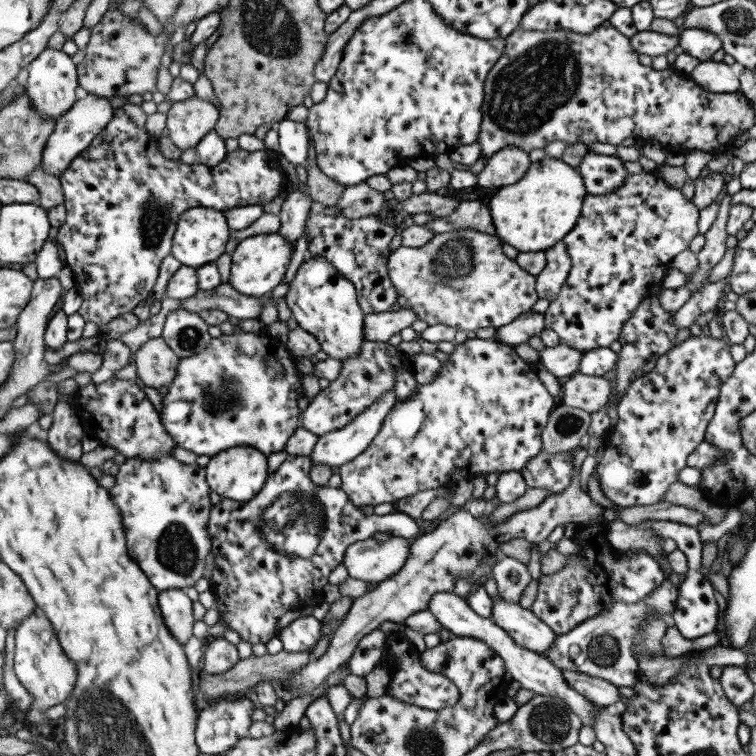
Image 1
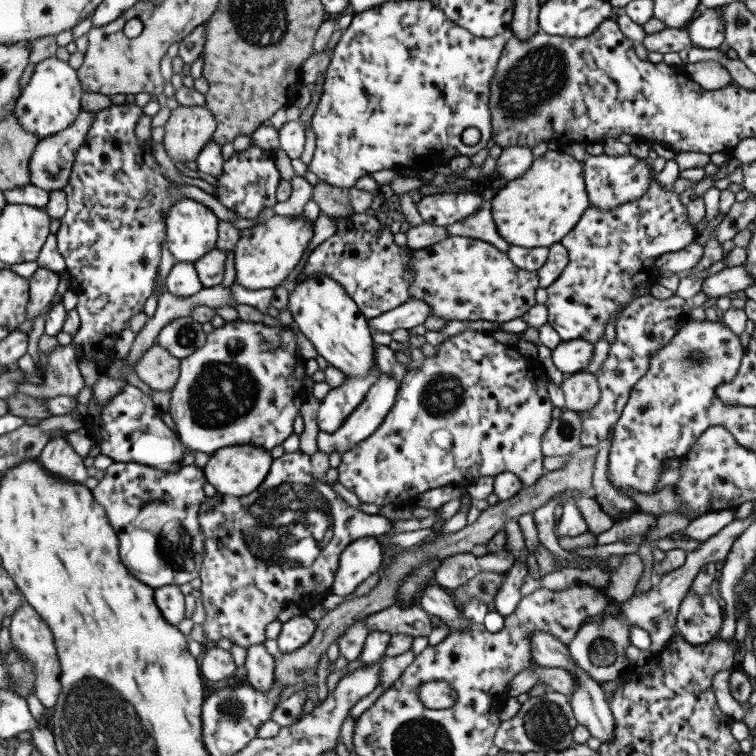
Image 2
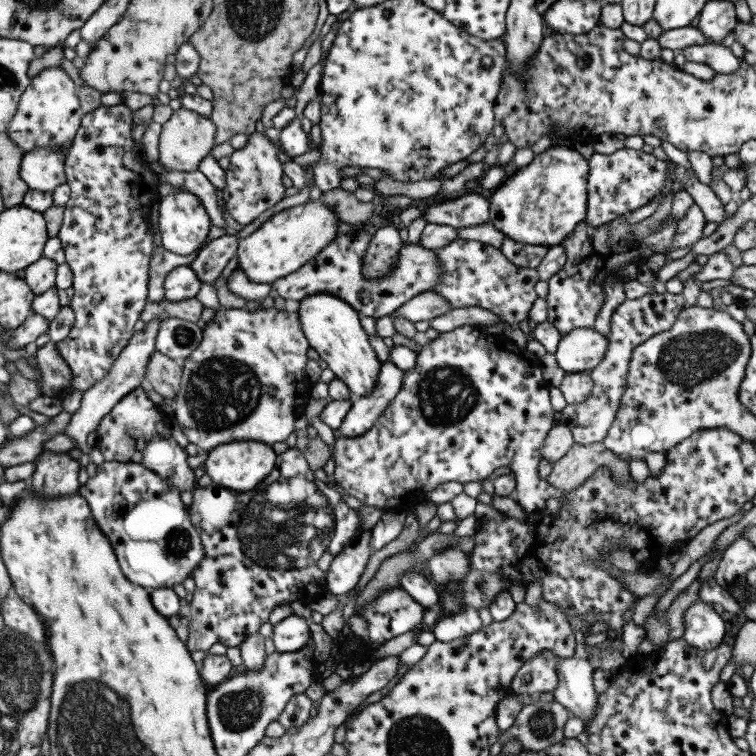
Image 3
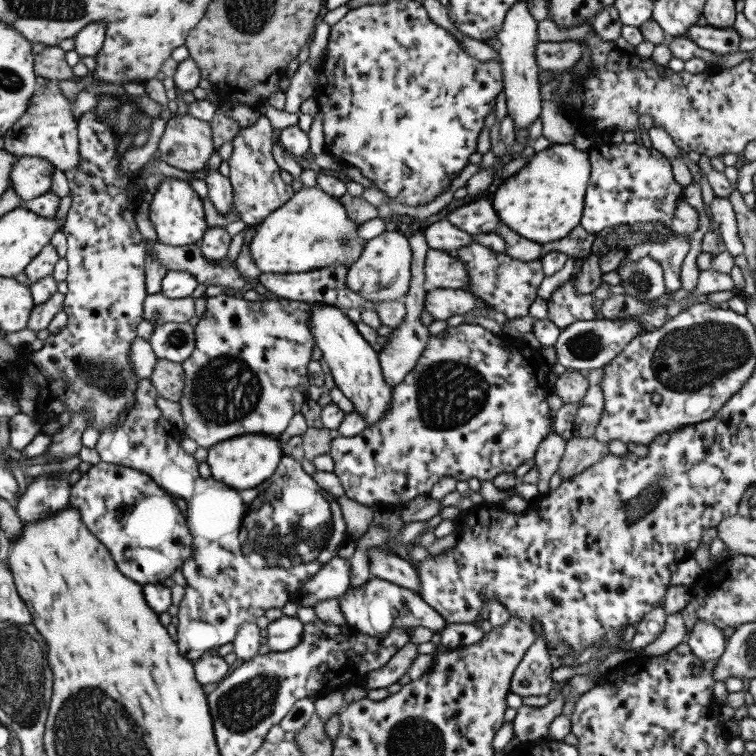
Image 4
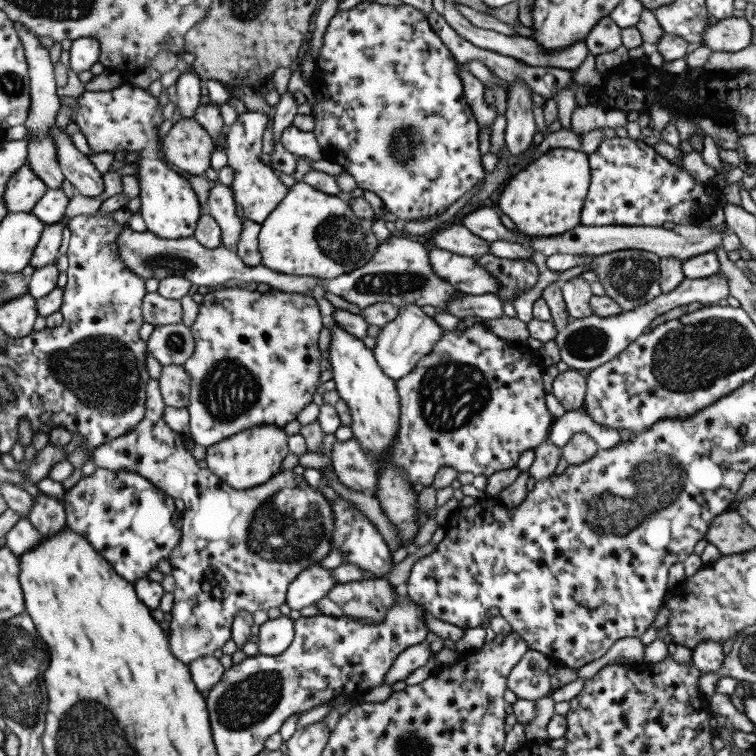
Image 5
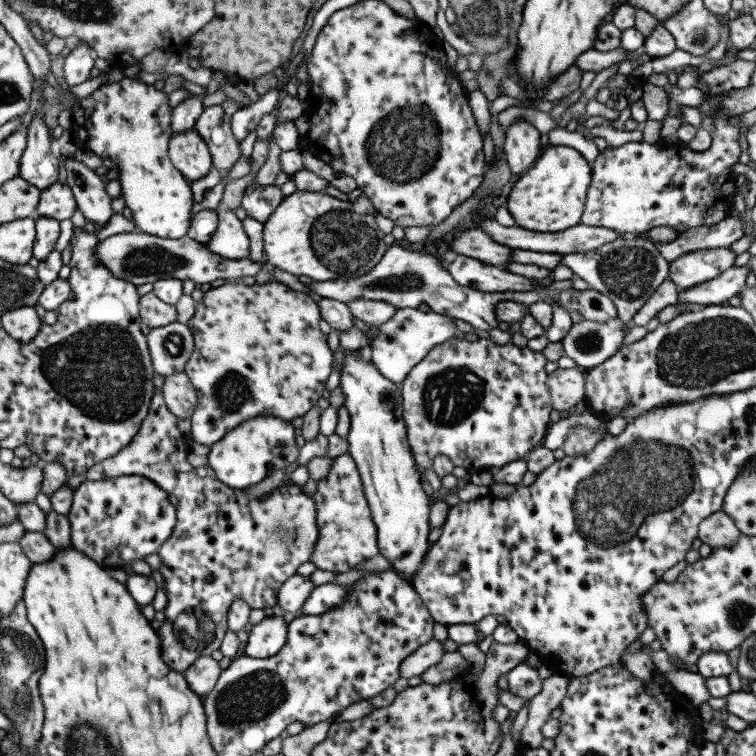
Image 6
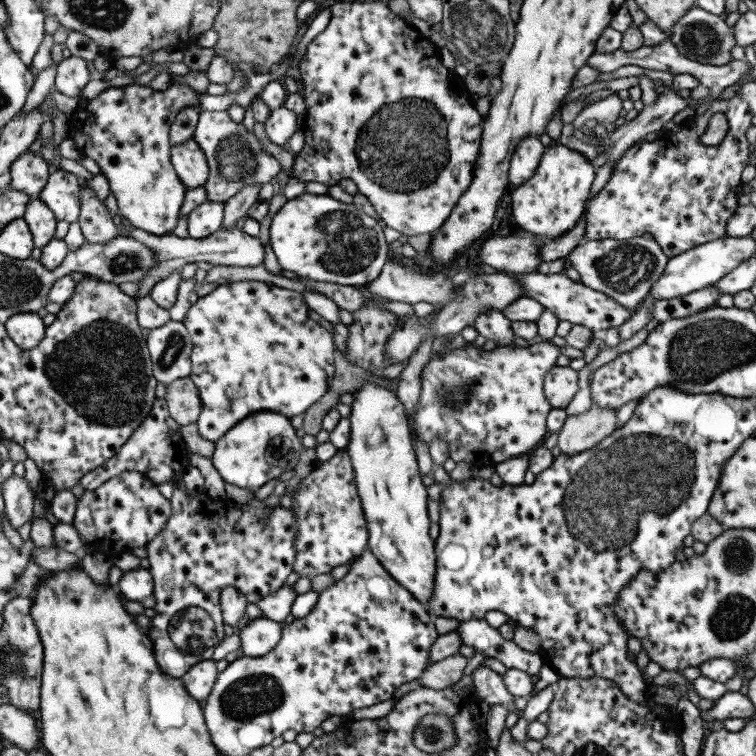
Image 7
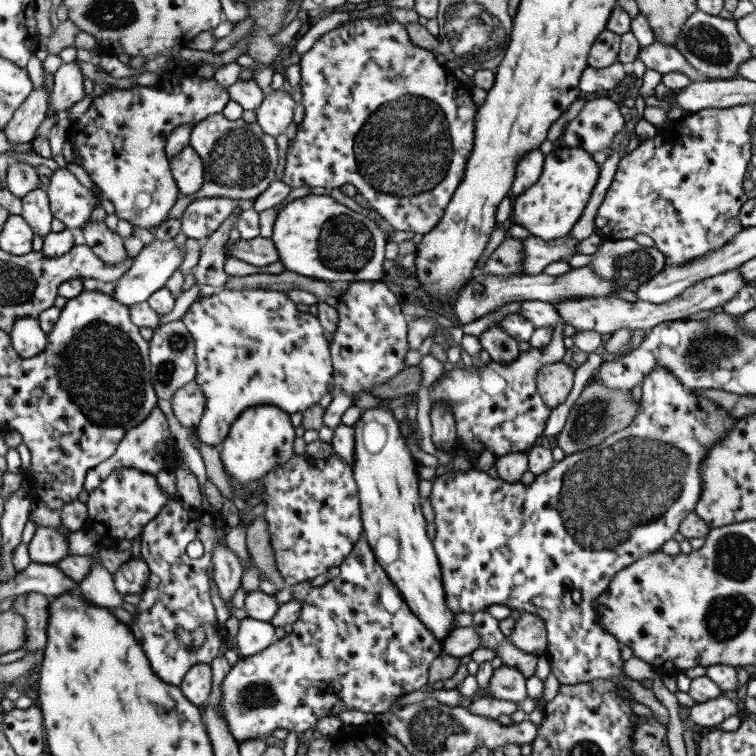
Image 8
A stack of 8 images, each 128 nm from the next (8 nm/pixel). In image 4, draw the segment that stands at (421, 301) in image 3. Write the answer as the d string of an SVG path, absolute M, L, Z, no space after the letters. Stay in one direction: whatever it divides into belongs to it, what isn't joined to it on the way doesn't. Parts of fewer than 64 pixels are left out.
M428 288L422 312L428 312L434 320L447 320L454 315L468 315L480 307L486 307L486 303L462 289Z

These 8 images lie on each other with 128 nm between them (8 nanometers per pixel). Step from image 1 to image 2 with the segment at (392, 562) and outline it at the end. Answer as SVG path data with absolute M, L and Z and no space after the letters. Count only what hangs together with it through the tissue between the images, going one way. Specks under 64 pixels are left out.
M373 536L357 538L354 542L351 542L340 555L339 563L328 593L345 598L352 597L354 590L356 590L359 584L362 584L374 572L382 572L381 568L389 561L389 559L385 558L385 563L382 562L382 549L382 544L378 541L378 538Z

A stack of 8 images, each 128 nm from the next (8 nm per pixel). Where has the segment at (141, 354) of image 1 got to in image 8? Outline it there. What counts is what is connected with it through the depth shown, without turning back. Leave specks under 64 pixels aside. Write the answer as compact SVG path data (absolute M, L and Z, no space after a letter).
M195 381L178 389L170 400L172 410L182 426L196 428L206 408L206 397Z

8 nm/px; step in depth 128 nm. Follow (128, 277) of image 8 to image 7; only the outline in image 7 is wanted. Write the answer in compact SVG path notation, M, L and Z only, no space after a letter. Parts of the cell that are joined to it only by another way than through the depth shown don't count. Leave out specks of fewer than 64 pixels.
M134 226L125 227L126 231L129 231L129 236L132 239L137 239L140 243L146 245L148 249L154 250L156 253L156 266L148 272L148 276L142 281L138 281L138 299L148 297L150 291L154 288L157 282L162 282L164 279L170 277L174 273L178 273L182 268L191 263L199 265L211 266L259 266L263 265L265 259L265 247L262 246L259 238L249 236L247 232L238 230L234 227L220 228L214 232L211 236L204 239L192 239L192 238L178 238L178 236L156 236L149 234L149 232L139 230Z

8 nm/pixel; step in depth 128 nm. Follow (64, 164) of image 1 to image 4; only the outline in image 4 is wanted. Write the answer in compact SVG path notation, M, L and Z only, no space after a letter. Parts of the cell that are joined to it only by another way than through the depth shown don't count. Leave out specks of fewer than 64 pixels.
M21 156L12 167L10 173L11 185L16 191L16 194L20 195L21 200L31 200L51 190L51 176L55 170L55 166L49 160L45 160L45 158L41 156Z

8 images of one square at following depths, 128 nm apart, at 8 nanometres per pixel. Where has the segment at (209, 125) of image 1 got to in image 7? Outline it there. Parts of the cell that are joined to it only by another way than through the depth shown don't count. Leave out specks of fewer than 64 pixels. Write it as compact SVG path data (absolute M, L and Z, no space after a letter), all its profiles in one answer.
M191 138L171 147L171 163L187 189L203 186L209 175L209 166L198 143Z

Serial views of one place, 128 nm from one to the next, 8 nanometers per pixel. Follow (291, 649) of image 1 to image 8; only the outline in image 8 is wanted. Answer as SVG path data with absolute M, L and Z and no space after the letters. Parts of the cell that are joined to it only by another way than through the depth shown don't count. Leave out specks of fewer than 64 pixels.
M248 616L240 619L236 635L236 651L240 657L245 658L258 654L270 646L275 629L269 622L259 621Z

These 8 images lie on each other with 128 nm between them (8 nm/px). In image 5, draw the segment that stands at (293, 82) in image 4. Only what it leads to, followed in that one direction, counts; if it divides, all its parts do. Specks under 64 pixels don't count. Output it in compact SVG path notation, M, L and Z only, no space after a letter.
M284 93L280 101L274 106L273 122L270 122L273 128L273 141L275 142L274 150L271 152L271 161L269 167L275 172L283 172L293 176L296 170L296 159L291 152L288 152L282 142L281 134L285 128L292 125L294 116L298 114L298 104L292 93Z

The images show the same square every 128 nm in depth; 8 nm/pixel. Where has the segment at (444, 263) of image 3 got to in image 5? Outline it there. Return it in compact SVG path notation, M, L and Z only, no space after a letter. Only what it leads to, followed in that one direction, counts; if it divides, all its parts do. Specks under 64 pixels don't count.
M490 253L472 258L480 268L490 272L501 284L496 296L502 302L511 301L511 304L514 304L519 296L530 291L538 282L538 268L530 259L510 260Z

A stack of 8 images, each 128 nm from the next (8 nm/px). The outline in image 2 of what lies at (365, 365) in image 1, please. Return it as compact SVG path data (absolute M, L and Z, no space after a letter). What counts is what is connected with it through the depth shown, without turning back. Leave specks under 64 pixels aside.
M374 358L374 367L372 367L372 371L368 373L368 377L346 377L344 383L338 386L338 388L330 389L326 397L321 400L320 406L318 407L316 418L319 430L328 434L336 432L348 416L350 416L350 414L359 407L359 404L363 402L367 390L380 380L380 376L382 376L382 373L380 373L380 369L378 369L378 365L376 365L376 358Z

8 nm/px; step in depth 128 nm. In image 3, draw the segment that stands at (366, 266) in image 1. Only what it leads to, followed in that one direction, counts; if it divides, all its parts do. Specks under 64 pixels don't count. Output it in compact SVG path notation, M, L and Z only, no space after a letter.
M360 228L348 235L339 234L334 242L326 245L320 255L314 257L314 261L306 263L293 274L278 278L271 285L278 296L285 300L300 302L308 296L312 297L312 294L324 292L324 294L342 299L360 316L372 316L377 319L381 316L392 316L400 306L414 296L434 289L435 284L440 283L444 270L440 262L436 260L434 252L420 245L408 245L408 242L402 242L398 261L390 269L388 275L372 280L364 277L364 258L366 258L372 238L374 235L370 235L370 232L360 232Z

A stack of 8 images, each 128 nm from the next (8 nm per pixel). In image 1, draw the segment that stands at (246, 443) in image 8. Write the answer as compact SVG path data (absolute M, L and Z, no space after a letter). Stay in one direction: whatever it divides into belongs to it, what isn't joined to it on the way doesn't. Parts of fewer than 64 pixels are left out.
M247 446L232 447L210 456L210 462L205 469L207 483L211 490L221 497L240 502L254 498L264 486L269 475L267 455Z

